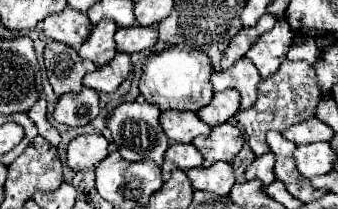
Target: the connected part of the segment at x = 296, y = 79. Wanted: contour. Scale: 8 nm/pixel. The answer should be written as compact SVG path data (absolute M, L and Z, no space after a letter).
M286 59L274 75L270 75L258 83L256 103L250 109L240 109L234 117L244 127L254 155L264 155L268 151L266 131L274 129L274 131L282 133L286 127L292 127L298 121L306 121L310 117L314 117L314 109L316 109L320 97L322 97L322 93L318 89L318 81L316 81L316 73L314 73L312 65L306 65L306 61L288 61Z

